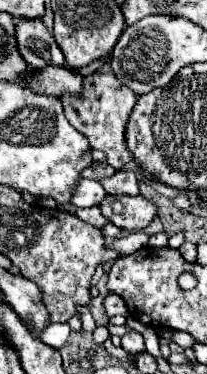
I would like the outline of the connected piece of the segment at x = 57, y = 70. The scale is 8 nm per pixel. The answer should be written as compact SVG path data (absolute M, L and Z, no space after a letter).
M46 67L36 73L36 79L30 81L30 89L34 93L48 93L54 97L60 97L64 91L70 95L78 95L82 85L82 75L76 75L70 71L70 67Z

